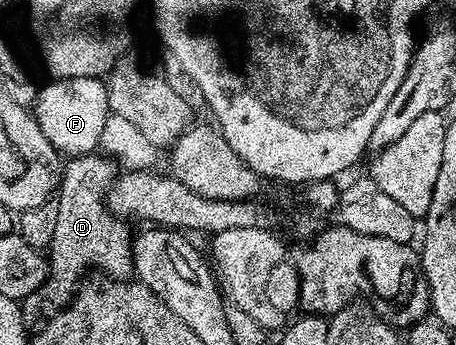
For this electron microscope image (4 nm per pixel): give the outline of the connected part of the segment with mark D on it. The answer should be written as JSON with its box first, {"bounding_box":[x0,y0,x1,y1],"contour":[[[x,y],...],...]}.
{"bounding_box":[46,151,134,298],"contour":[[[96,151],[81,153],[73,156],[69,161],[72,162],[69,165],[67,162],[63,166],[62,180],[58,185],[56,201],[58,224],[54,231],[52,246],[46,250],[50,258],[50,280],[46,285],[47,292],[57,293],[60,297],[65,296],[64,298],[81,284],[80,276],[83,275],[87,265],[96,265],[100,261],[104,269],[133,268],[130,250],[134,233],[128,230],[127,220],[110,211],[108,202],[118,177],[117,166],[107,156]]]}

